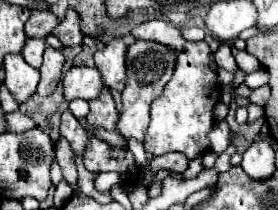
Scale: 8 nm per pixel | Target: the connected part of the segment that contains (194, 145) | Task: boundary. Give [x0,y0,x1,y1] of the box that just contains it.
[133,21,221,159]

